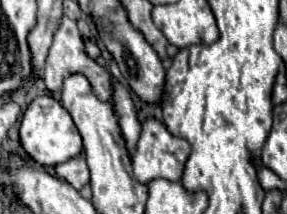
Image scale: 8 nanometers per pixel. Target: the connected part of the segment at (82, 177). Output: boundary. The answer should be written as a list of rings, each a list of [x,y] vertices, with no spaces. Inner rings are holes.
[[[76,156],[64,164],[54,166],[54,174],[62,180],[66,180],[70,186],[76,190],[82,190],[90,180],[88,180],[88,164],[84,156]]]

